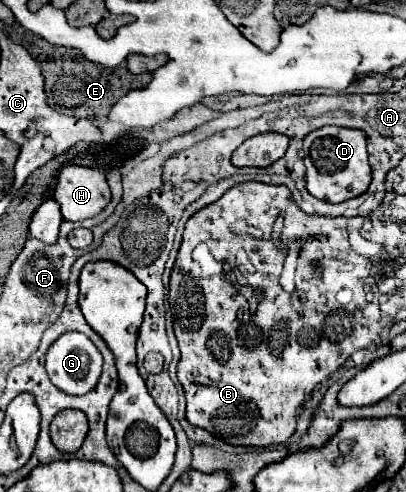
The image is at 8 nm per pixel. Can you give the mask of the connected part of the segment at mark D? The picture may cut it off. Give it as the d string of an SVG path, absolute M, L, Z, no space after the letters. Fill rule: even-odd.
M326 125L304 137L304 165L306 165L306 189L328 203L342 203L346 199L362 195L372 179L368 163L366 135L360 129L344 129Z

